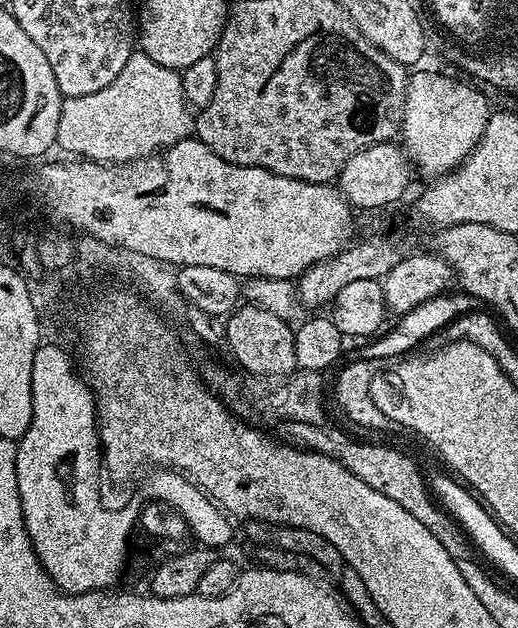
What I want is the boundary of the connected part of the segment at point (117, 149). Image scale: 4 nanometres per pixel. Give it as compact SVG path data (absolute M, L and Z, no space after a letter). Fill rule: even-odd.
M137 50L111 86L83 98L62 99L56 147L97 164L129 164L190 139L195 116L183 94L181 72L172 68L165 72L167 68Z

